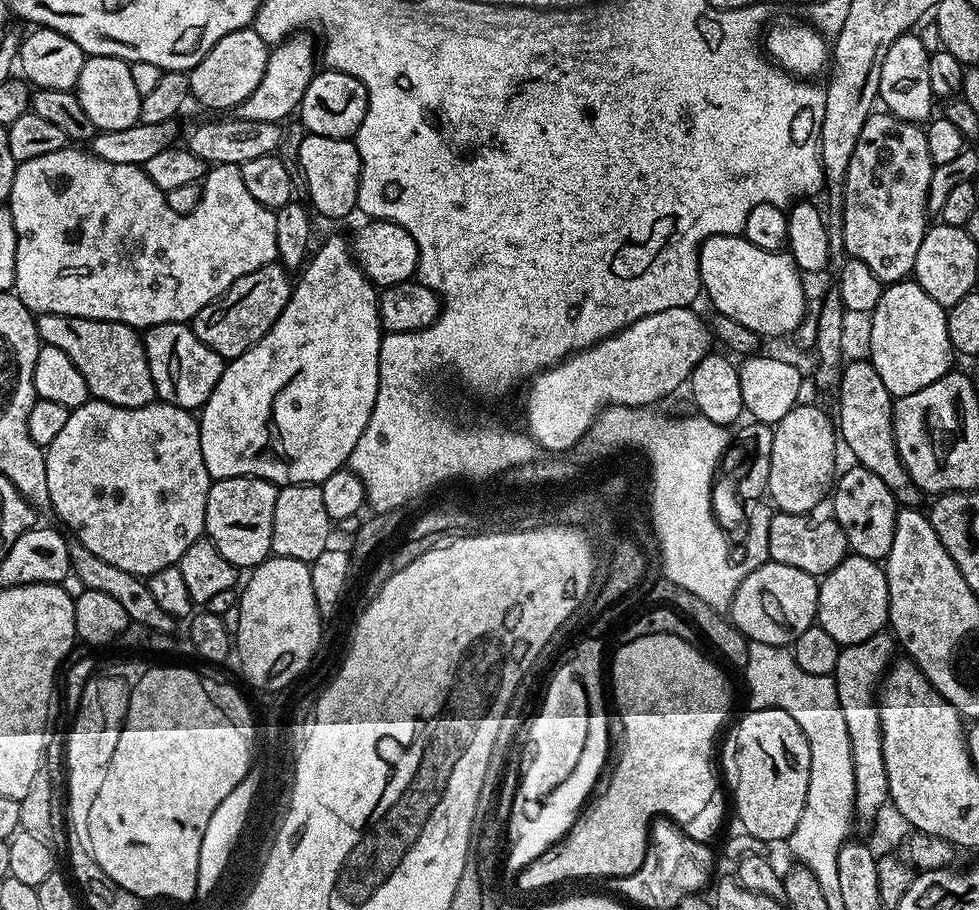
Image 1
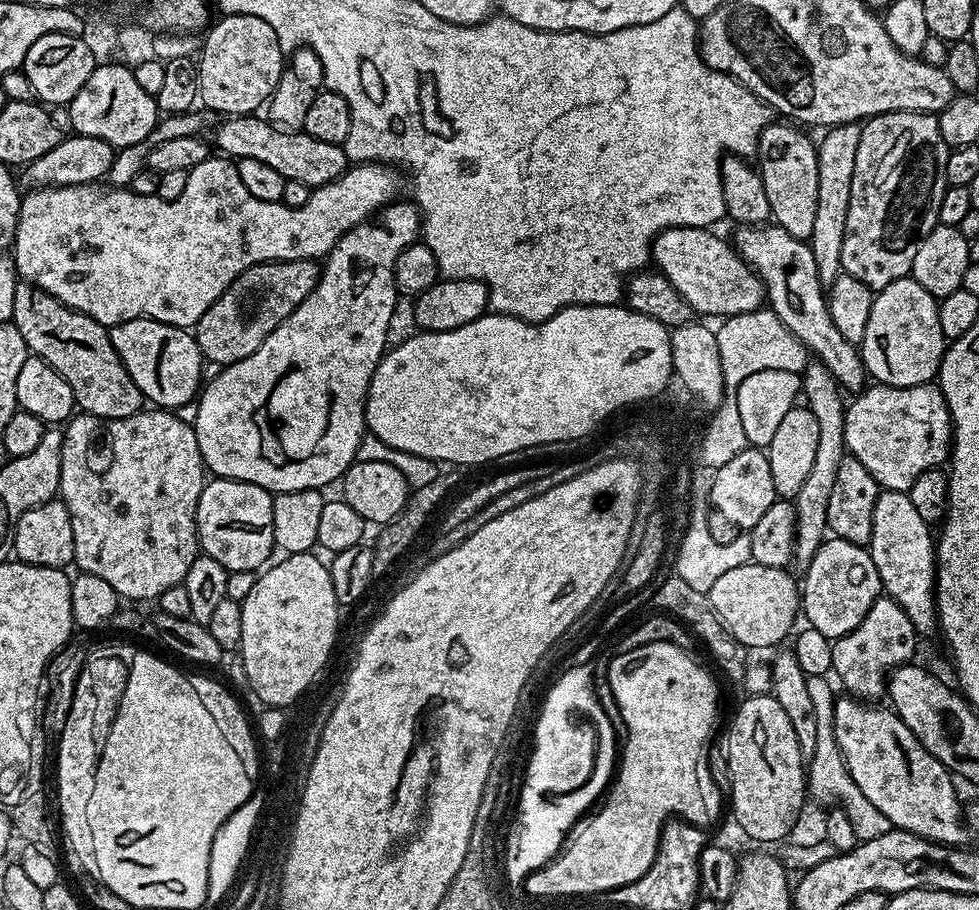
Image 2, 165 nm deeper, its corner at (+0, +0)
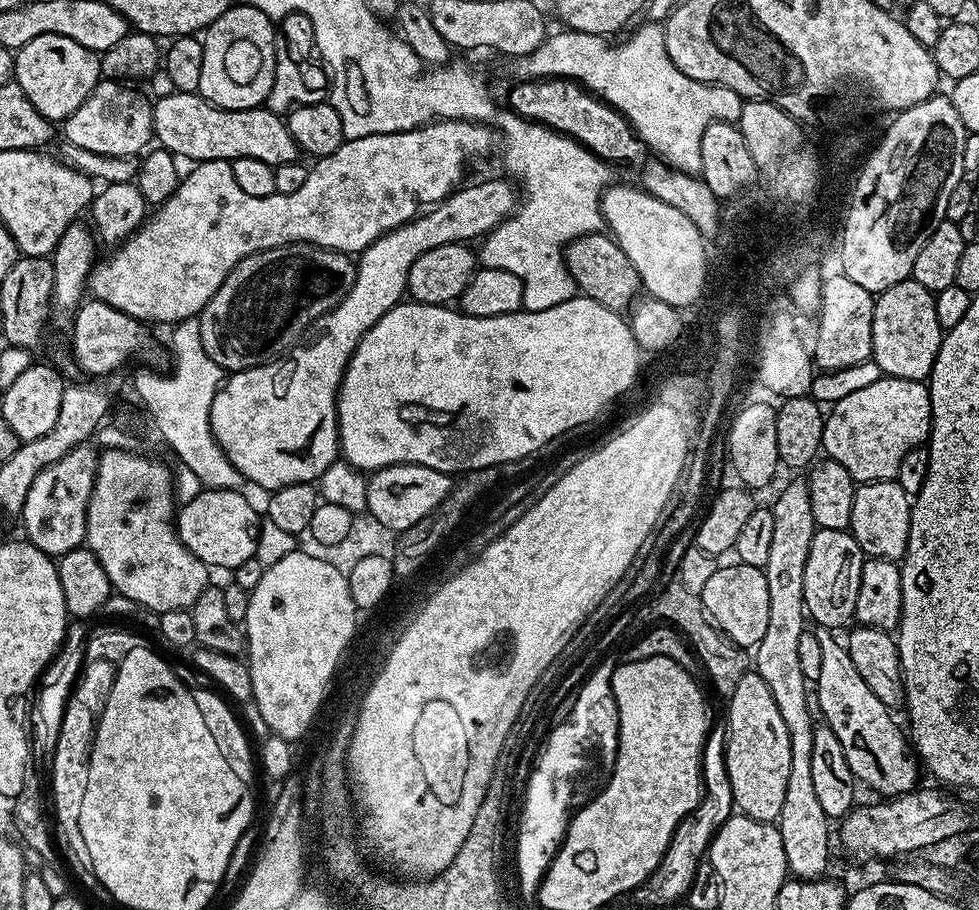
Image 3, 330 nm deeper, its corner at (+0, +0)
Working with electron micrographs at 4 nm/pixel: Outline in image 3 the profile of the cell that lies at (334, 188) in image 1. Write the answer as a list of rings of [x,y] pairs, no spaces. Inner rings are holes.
[[[171,92],[166,98],[156,100],[152,105],[152,131],[159,147],[165,148],[177,158],[199,162],[201,160],[227,160],[238,158],[258,158],[258,162],[266,162],[273,166],[294,162],[301,155],[299,146],[294,142],[287,123],[267,106],[259,108],[243,108],[230,110],[218,108],[195,92]]]

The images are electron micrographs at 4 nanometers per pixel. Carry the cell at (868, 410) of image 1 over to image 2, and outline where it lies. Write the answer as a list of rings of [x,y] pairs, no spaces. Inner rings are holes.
[[[775,222],[746,224],[735,230],[737,232],[734,247],[740,257],[760,275],[766,293],[767,307],[785,324],[786,330],[803,344],[820,364],[826,366],[826,370],[830,370],[830,374],[845,393],[859,393],[869,383],[868,370],[864,366],[863,358],[860,357],[859,347],[846,342],[846,338],[842,338],[842,333],[838,331],[838,326],[834,326],[834,318],[830,318],[826,289],[818,278],[818,265],[814,263],[814,254],[808,242],[794,238],[794,234],[786,234],[786,230],[782,230]]]

